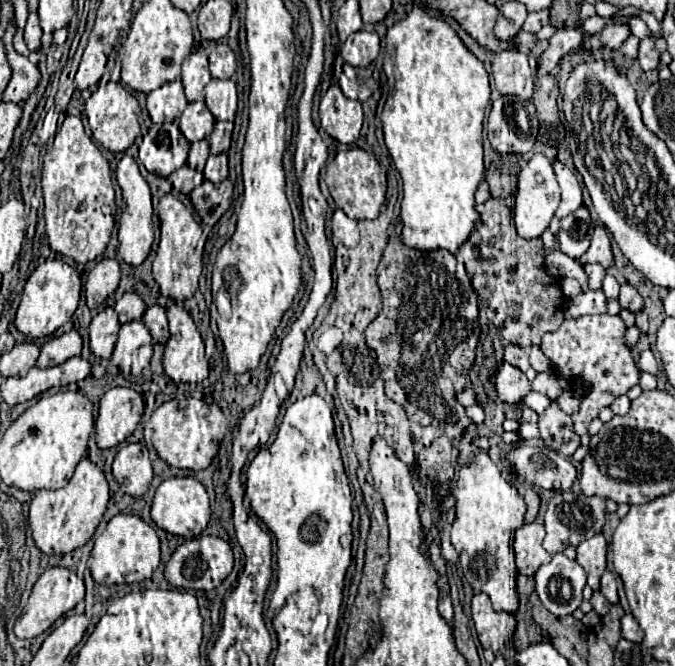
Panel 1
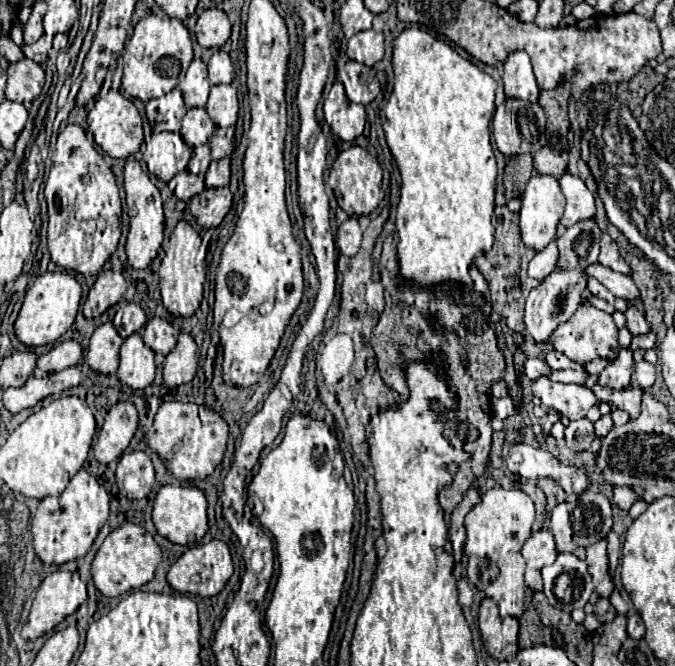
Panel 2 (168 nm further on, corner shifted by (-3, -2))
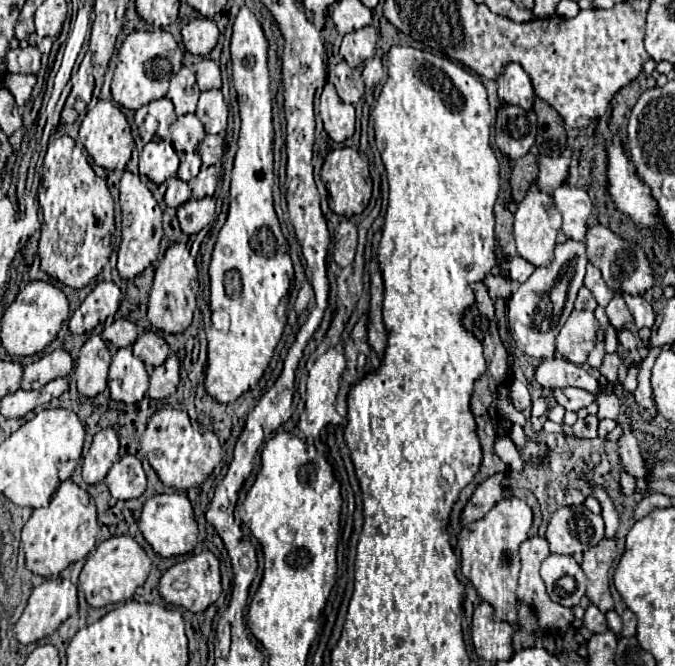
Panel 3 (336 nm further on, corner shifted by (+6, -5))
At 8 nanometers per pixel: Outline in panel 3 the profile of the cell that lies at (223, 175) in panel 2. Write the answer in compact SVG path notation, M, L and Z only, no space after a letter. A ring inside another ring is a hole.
M220 163L208 168L201 168L194 181L191 181L191 185L193 185L192 198L201 199L206 196L213 196L219 181L220 171Z

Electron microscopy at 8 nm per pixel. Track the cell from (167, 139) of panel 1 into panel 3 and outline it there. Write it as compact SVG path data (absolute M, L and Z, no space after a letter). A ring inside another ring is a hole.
M151 141L139 155L139 173L161 185L177 173L179 163L171 141Z

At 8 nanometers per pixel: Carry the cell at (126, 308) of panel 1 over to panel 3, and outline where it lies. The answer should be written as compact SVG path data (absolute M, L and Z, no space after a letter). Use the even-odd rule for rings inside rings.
M119 319L115 323L111 323L103 333L101 333L101 339L105 339L105 343L109 345L115 345L117 349L121 347L129 347L135 343L139 335L139 329L135 323L127 321L127 319Z

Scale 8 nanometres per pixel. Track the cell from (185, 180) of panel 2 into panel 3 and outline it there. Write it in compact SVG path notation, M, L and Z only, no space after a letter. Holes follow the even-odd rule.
M173 177L167 181L167 191L165 191L165 203L169 207L179 207L191 197L191 189L187 182L181 181L179 177Z

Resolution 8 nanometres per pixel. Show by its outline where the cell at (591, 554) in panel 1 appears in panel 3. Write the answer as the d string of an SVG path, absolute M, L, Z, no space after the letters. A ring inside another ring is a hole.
M615 537L601 539L601 543L591 547L589 551L585 551L585 559L581 563L581 567L589 579L587 581L587 597L603 613L615 609L611 591L609 591L609 569L615 559L615 553L617 553Z

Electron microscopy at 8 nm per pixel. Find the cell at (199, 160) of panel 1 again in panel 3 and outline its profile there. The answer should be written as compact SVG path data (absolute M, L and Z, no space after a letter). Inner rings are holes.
M192 152L184 155L180 160L177 175L183 181L189 181L195 178L201 168L201 158L198 152Z

